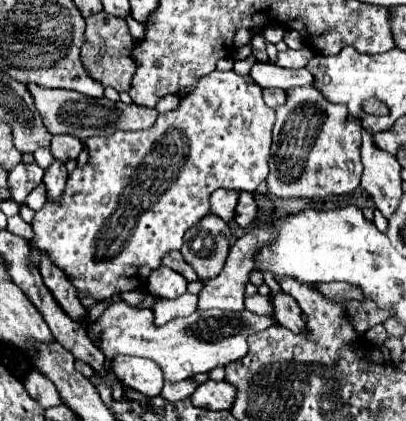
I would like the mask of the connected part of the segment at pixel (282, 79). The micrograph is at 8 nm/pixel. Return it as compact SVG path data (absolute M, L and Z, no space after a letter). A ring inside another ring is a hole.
M254 62L250 76L262 88L274 86L274 88L288 90L288 88L294 88L294 86L312 84L312 74L306 68L292 70L292 68L282 68L278 64L268 64L268 62Z

